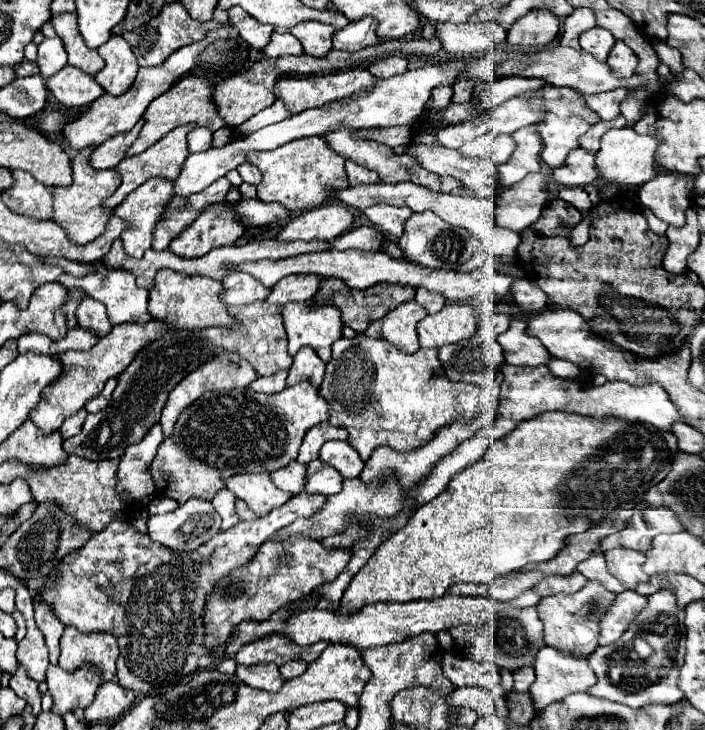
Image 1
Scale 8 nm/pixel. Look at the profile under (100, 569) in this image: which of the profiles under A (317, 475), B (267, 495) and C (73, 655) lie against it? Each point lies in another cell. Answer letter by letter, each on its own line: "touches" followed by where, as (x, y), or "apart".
A: touches (314, 493)
B: touches (276, 507)
C: touches (99, 632)

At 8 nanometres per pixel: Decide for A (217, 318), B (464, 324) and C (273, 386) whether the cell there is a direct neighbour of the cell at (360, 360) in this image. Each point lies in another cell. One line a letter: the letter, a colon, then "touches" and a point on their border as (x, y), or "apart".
A: apart
B: touches (428, 347)
C: apart

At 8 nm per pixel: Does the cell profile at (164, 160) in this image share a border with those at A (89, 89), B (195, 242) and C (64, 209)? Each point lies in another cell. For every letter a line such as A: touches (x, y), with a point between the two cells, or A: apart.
A: apart
B: apart
C: touches (114, 190)

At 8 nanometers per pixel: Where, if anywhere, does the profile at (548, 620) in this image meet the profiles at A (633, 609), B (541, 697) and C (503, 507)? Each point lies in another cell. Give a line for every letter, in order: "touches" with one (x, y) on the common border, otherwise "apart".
A: touches (602, 616)
B: touches (565, 651)
C: apart

